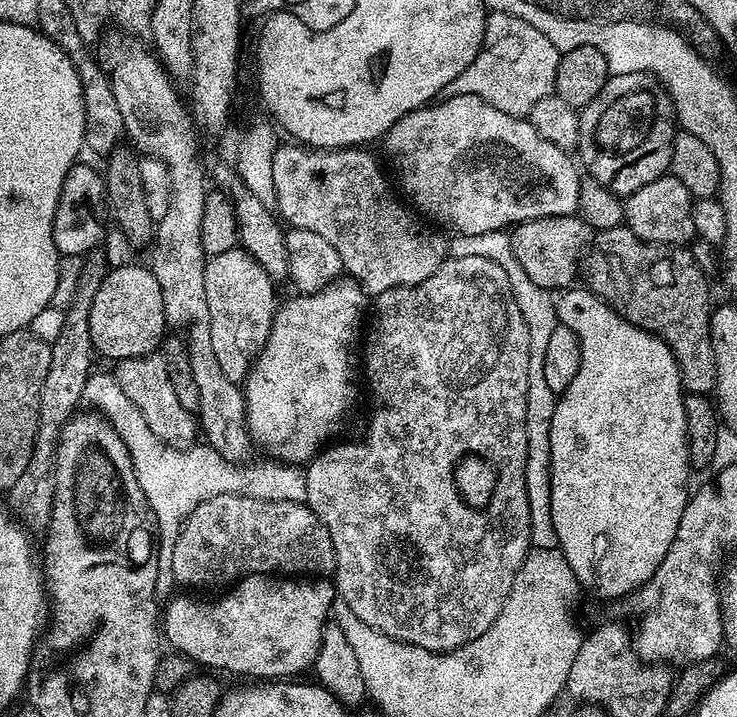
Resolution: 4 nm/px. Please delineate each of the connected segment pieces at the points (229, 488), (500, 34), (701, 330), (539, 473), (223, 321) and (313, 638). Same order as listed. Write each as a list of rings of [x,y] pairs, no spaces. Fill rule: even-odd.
[[[91,373],[85,385],[83,401],[94,406],[95,411],[101,412],[101,415],[112,425],[112,428],[122,438],[129,454],[132,455],[132,465],[138,478],[138,486],[148,499],[148,507],[152,509],[155,527],[158,529],[159,548],[156,561],[158,562],[158,578],[156,579],[157,589],[161,593],[171,593],[174,588],[172,578],[172,565],[169,557],[172,555],[172,544],[178,542],[180,527],[187,520],[188,515],[194,511],[203,500],[214,498],[218,494],[227,492],[237,492],[240,496],[253,496],[259,500],[273,500],[274,502],[294,502],[302,504],[306,501],[306,471],[303,467],[295,464],[285,464],[283,462],[268,462],[272,464],[256,464],[253,468],[240,468],[244,466],[233,466],[222,453],[214,448],[209,448],[207,443],[200,442],[195,446],[169,446],[156,437],[148,427],[148,422],[138,407],[132,404],[132,401],[125,396],[120,384],[118,384],[115,375]]]
[[[489,11],[484,22],[484,47],[480,49],[474,62],[470,62],[470,66],[466,66],[466,70],[462,70],[462,74],[458,74],[458,78],[454,78],[454,82],[450,82],[444,87],[443,95],[449,97],[474,94],[478,98],[490,102],[490,106],[494,106],[494,110],[502,110],[502,114],[527,117],[534,102],[553,95],[561,55],[560,49],[552,45],[550,38],[546,38],[546,34],[542,34],[542,30],[534,30],[534,26],[530,26],[530,22],[522,22],[522,18],[514,18],[514,14]]]
[[[626,226],[611,228],[605,232],[597,231],[592,241],[590,251],[586,256],[586,272],[588,268],[587,287],[592,295],[600,297],[603,303],[609,304],[615,310],[617,317],[621,320],[628,320],[632,324],[637,324],[642,330],[652,332],[660,340],[666,342],[666,346],[674,354],[677,364],[680,365],[680,383],[685,393],[694,396],[708,396],[716,387],[716,363],[714,362],[714,346],[710,342],[710,303],[708,304],[708,280],[704,277],[704,272],[700,269],[700,264],[688,253],[689,249],[684,246],[669,246],[667,244],[651,244],[645,240],[639,240],[633,232]]]
[[[507,231],[487,232],[477,236],[457,235],[451,241],[450,252],[458,258],[490,258],[502,270],[506,270],[506,278],[516,295],[518,310],[522,310],[522,318],[526,318],[526,330],[530,330],[530,374],[526,374],[526,502],[530,506],[530,538],[531,547],[554,548],[558,545],[558,534],[554,534],[554,518],[550,514],[550,421],[554,419],[554,410],[558,394],[550,390],[546,383],[544,368],[546,349],[550,337],[558,323],[556,319],[556,300],[548,290],[537,290],[534,282],[526,278],[526,270],[514,258],[514,246],[511,235]]]
[[[239,246],[206,260],[206,306],[210,306],[210,342],[222,374],[233,382],[243,382],[270,338],[278,299],[271,276]]]
[[[261,574],[258,576],[245,576],[243,580],[239,581],[235,586],[227,589],[228,596],[220,596],[217,600],[212,600],[207,604],[204,600],[195,600],[195,595],[184,594],[188,596],[173,595],[169,602],[168,608],[163,609],[162,612],[162,636],[165,641],[168,640],[173,644],[175,651],[179,655],[187,656],[189,660],[195,662],[197,665],[205,664],[205,669],[216,670],[212,668],[221,668],[224,672],[237,672],[240,676],[252,676],[248,678],[296,678],[299,672],[304,672],[313,667],[316,663],[316,655],[322,646],[322,634],[330,620],[330,613],[334,608],[334,601],[337,599],[338,593],[334,587],[333,581],[328,578],[273,578],[268,574]]]

